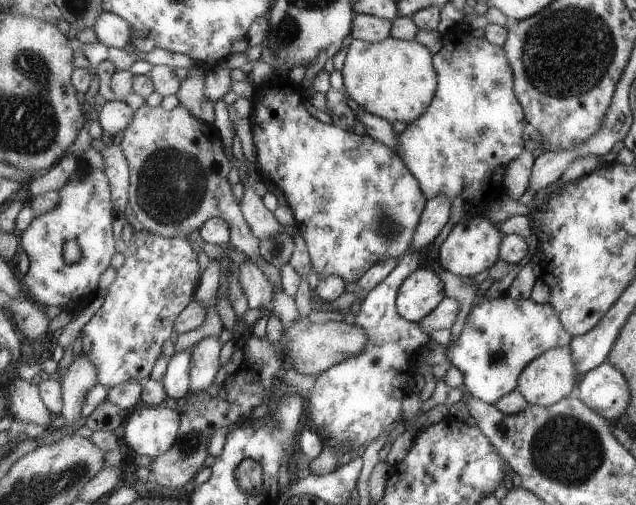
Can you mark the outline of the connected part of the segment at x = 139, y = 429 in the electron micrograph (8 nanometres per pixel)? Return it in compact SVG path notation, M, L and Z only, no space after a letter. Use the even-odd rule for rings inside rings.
M170 403L130 411L121 424L123 443L136 455L158 457L174 445L180 421L181 416Z

